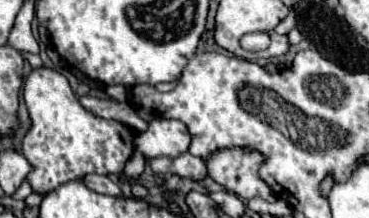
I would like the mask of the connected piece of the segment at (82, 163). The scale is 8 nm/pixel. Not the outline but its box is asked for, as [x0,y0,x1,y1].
[23,69,133,193]

